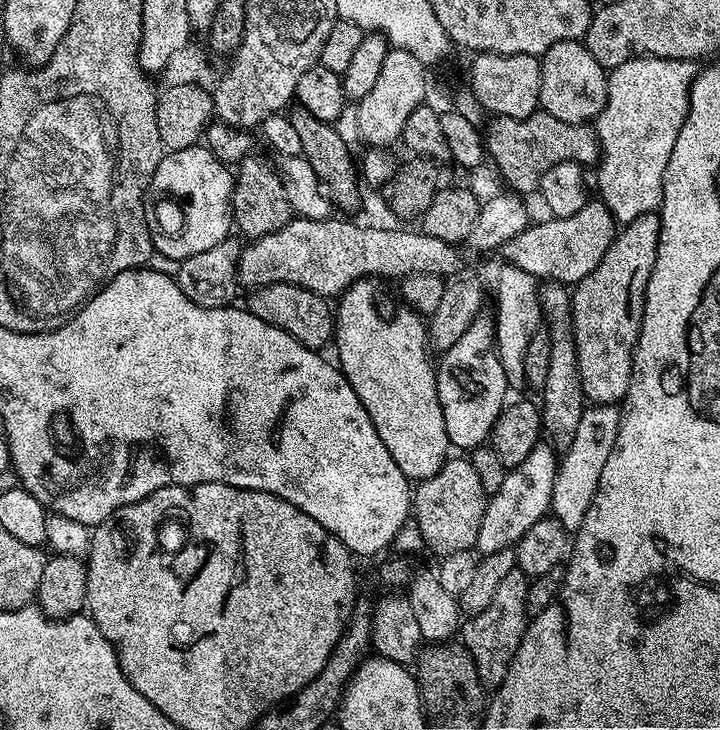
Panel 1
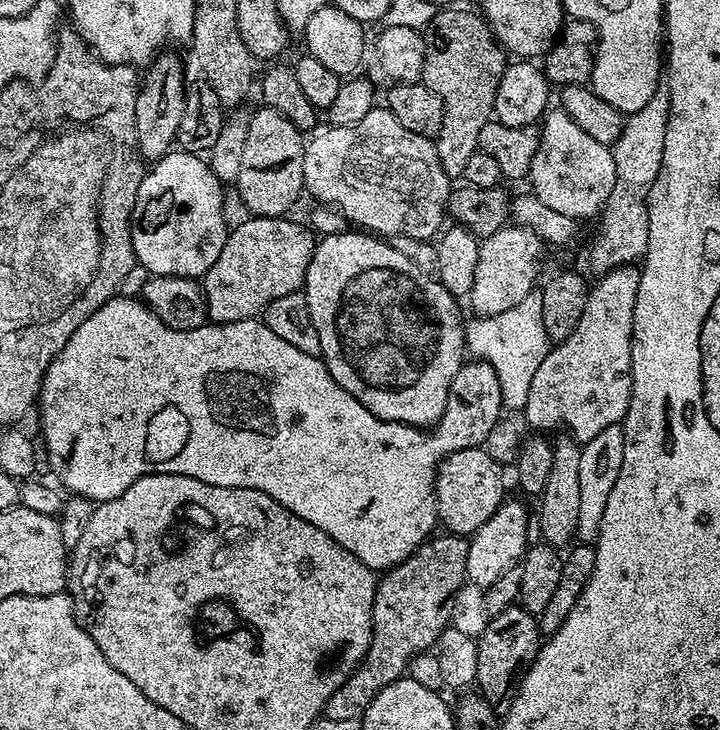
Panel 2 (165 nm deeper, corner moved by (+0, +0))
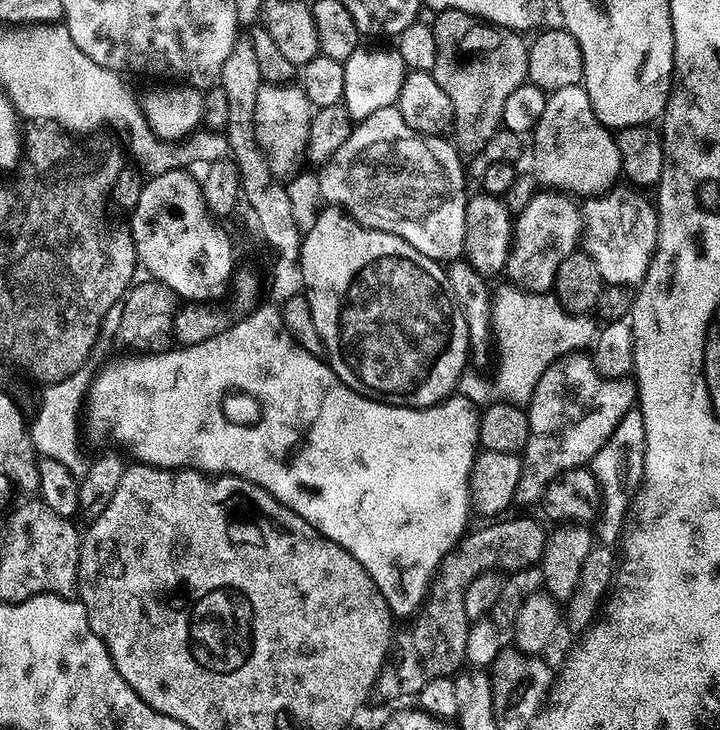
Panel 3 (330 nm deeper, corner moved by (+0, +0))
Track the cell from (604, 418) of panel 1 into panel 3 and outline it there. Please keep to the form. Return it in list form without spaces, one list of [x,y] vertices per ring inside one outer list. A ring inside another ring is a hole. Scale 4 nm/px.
[[[632,407],[630,411],[624,415],[622,420],[618,422],[616,428],[612,433],[610,434],[608,441],[604,443],[598,450],[596,454],[594,454],[594,458],[592,461],[590,461],[590,470],[592,471],[593,474],[596,476],[597,482],[600,483],[600,515],[598,517],[598,525],[600,524],[600,536],[598,532],[598,540],[601,545],[604,546],[612,546],[615,545],[615,540],[616,543],[621,539],[622,533],[626,527],[626,521],[630,515],[630,498],[635,497],[636,491],[640,488],[640,485],[644,479],[644,423],[642,422],[642,414],[640,413],[639,407]]]

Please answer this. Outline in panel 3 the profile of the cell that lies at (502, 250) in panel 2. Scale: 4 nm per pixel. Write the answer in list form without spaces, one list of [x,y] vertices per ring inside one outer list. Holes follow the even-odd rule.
[[[540,190],[534,198],[530,198],[530,206],[522,210],[515,217],[514,233],[512,236],[512,250],[508,255],[507,275],[517,285],[529,292],[548,292],[556,283],[558,266],[562,266],[562,261],[574,251],[582,240],[584,231],[584,214],[581,205],[571,195],[560,190]]]

